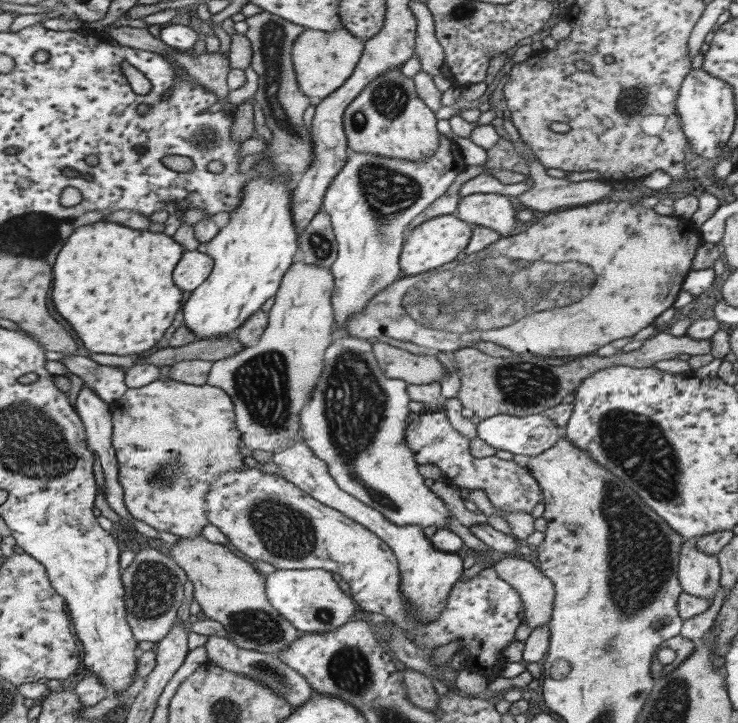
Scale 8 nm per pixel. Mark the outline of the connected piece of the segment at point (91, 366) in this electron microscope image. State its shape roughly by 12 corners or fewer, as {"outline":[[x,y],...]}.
{"outline":[[89,357],[59,358],[74,380],[83,381],[106,404],[128,390],[121,367]]}

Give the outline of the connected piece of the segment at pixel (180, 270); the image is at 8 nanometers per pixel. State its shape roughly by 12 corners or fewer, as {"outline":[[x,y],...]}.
{"outline":[[184,250],[173,284],[191,292],[209,276],[211,257]]}

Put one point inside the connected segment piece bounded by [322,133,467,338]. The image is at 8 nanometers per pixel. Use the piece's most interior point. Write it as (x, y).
(370, 201)

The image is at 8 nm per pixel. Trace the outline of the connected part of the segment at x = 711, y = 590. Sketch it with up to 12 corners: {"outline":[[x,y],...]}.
{"outline":[[683,540],[677,578],[685,594],[715,598],[716,556]]}

